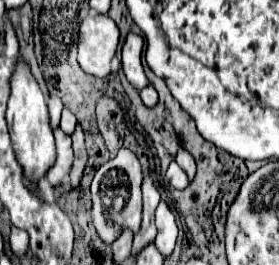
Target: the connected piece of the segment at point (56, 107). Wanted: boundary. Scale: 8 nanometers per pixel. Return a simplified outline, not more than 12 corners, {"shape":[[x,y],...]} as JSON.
{"shape":[[48,98],[52,128],[58,128],[62,114],[62,100]]}

